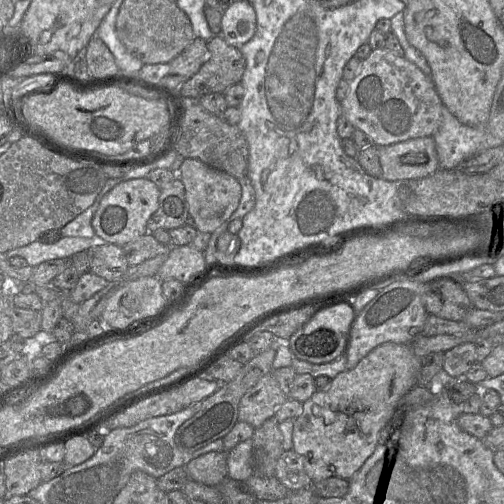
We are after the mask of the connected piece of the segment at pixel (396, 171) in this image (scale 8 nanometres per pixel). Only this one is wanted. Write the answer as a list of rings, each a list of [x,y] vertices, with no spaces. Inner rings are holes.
[[[433,136],[377,146],[381,178],[388,181],[415,181],[439,169]]]

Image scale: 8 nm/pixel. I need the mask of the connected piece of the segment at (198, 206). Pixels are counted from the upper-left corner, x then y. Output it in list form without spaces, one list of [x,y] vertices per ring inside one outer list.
[[[185,158],[179,170],[185,187],[190,222],[198,232],[212,233],[237,209],[241,198],[241,184],[230,174],[214,169],[196,158]]]

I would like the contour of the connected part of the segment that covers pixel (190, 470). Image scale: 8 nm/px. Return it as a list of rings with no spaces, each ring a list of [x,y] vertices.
[[[208,452],[185,465],[188,479],[217,487],[227,477],[227,452]]]

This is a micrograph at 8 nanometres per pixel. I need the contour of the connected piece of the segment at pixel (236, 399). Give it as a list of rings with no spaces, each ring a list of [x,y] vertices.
[[[269,348],[243,365],[234,380],[222,386],[200,403],[200,409],[185,421],[175,433],[175,443],[183,452],[194,452],[209,443],[225,437],[239,421],[239,403],[244,394],[260,378],[272,372],[276,351]]]

